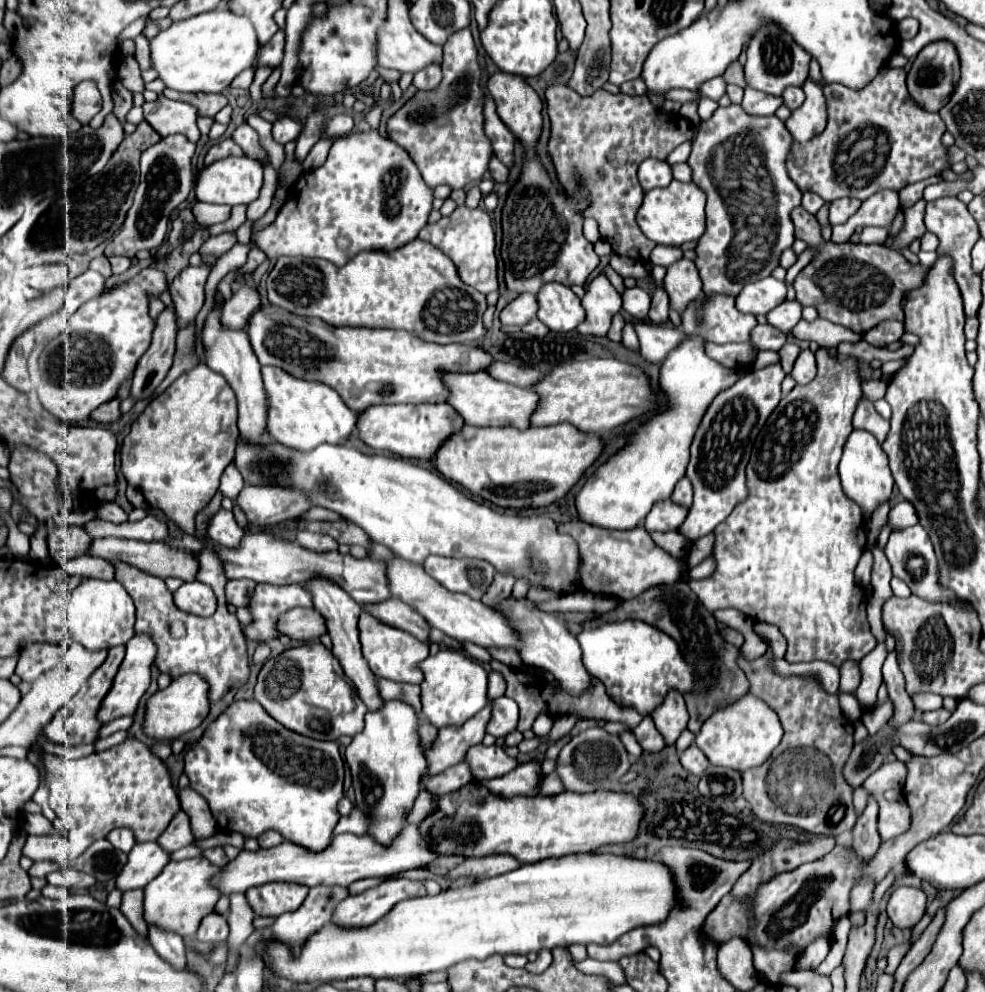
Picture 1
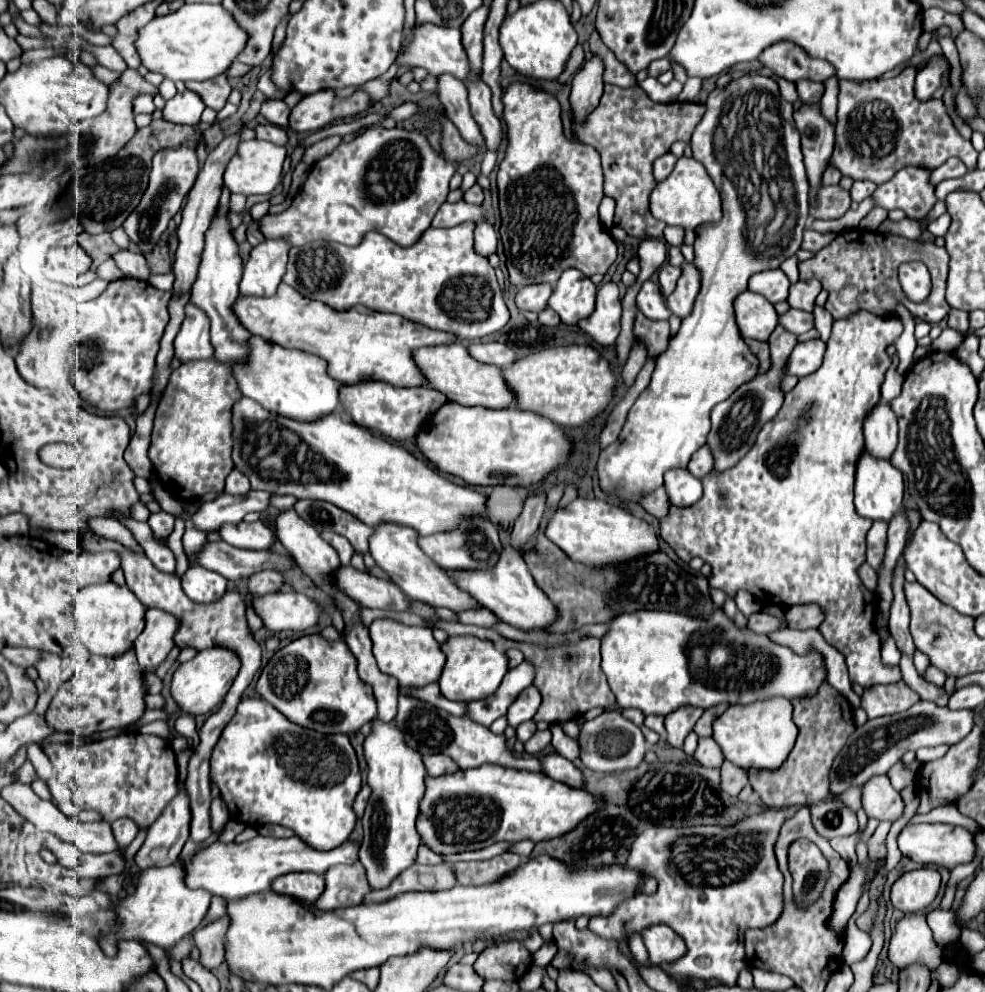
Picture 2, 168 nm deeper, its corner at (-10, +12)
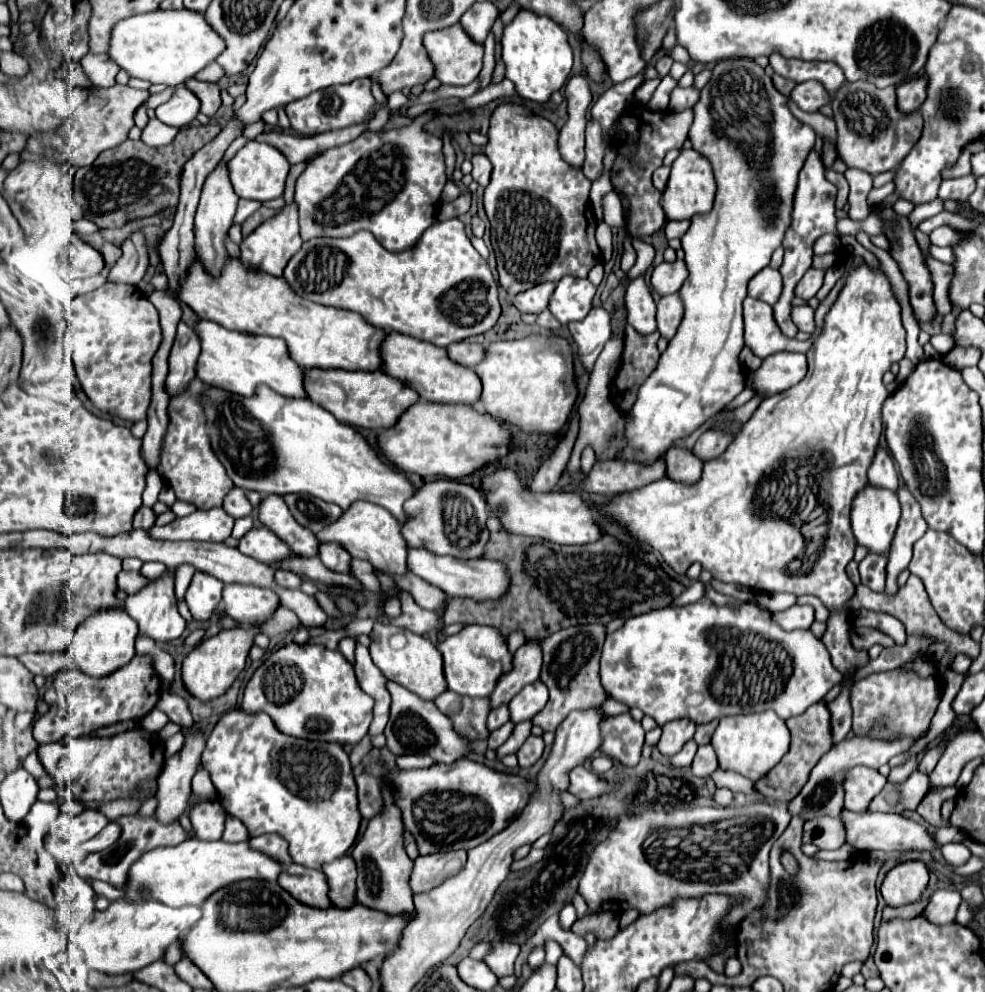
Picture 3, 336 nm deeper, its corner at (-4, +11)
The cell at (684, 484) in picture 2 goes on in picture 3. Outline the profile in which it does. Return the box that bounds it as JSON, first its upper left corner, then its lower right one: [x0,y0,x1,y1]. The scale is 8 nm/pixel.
[664,448,702,484]

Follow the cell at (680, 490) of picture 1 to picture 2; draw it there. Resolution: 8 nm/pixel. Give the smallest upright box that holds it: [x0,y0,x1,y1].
[688,445,714,479]

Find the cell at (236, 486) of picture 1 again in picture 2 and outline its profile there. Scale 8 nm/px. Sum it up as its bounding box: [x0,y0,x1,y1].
[226,471,250,495]

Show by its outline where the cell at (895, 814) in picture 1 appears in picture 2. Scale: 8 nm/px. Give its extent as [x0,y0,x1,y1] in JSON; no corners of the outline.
[862,775,904,821]

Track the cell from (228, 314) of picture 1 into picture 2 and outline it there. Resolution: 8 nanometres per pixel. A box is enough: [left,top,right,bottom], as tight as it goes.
[240,239,290,297]

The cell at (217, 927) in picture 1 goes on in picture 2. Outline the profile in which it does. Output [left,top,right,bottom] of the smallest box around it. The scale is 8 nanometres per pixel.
[194,917,228,971]

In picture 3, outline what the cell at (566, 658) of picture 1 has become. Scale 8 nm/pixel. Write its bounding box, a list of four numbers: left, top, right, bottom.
[408,548,510,602]

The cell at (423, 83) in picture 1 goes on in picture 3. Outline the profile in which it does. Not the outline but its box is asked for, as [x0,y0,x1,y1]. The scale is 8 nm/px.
[472,152,492,186]

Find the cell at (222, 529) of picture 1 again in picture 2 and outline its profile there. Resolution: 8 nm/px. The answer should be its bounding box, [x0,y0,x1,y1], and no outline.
[220,521,276,549]

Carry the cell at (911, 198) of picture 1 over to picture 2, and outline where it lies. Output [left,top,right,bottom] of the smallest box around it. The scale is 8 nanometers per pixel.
[932,157,966,185]

